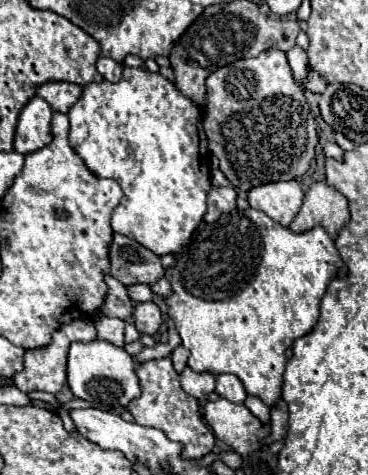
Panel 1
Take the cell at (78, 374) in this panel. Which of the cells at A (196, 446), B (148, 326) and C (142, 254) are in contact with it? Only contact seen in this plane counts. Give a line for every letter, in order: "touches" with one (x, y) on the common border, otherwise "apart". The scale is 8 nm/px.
A: touches (139, 385)
B: apart
C: apart

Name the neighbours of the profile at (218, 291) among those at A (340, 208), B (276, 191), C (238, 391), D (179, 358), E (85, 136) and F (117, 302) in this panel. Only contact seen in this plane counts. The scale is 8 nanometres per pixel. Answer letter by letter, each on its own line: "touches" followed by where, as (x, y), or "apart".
A: touches (312, 229)
B: touches (269, 216)
C: touches (237, 377)
D: touches (188, 352)
E: touches (190, 239)
F: apart

